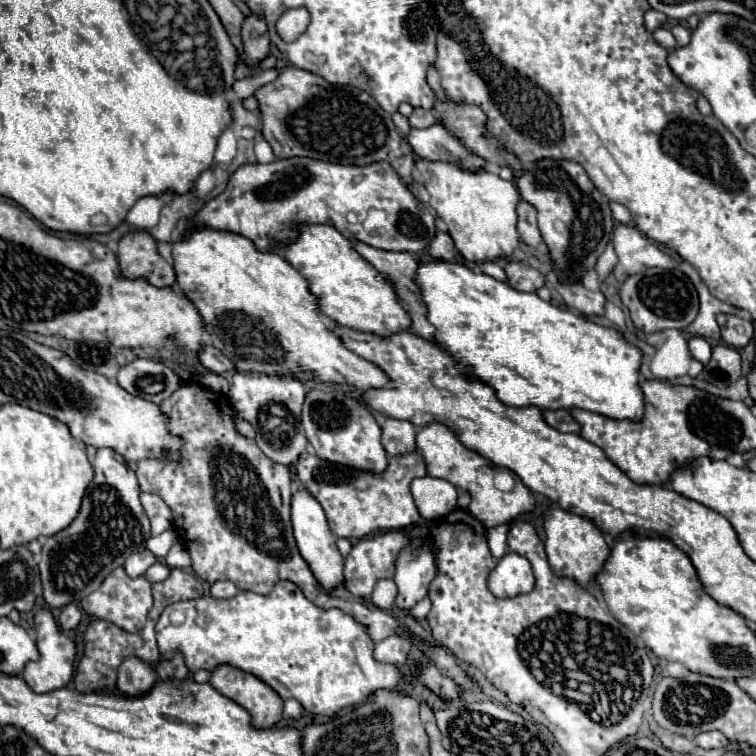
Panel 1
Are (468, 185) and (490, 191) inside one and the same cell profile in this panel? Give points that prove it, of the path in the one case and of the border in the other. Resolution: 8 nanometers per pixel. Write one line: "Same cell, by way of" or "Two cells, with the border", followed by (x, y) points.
Same cell, by way of (479, 189)

